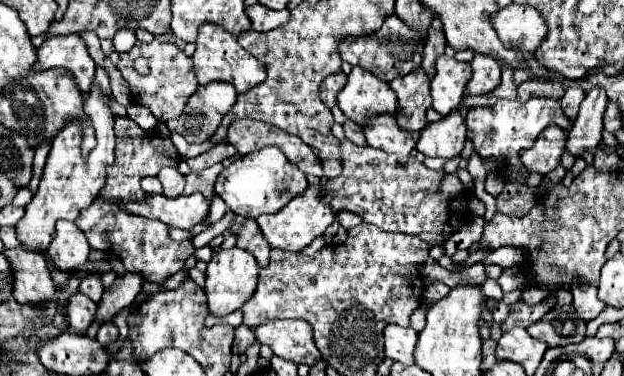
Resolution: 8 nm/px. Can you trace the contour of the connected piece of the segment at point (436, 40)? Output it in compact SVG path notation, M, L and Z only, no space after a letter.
M434 18L428 28L428 38L426 38L426 46L424 46L424 62L422 62L422 68L428 74L428 78L434 76L436 58L444 54L444 48L446 48L446 38L442 36L442 24L440 24L440 20Z

